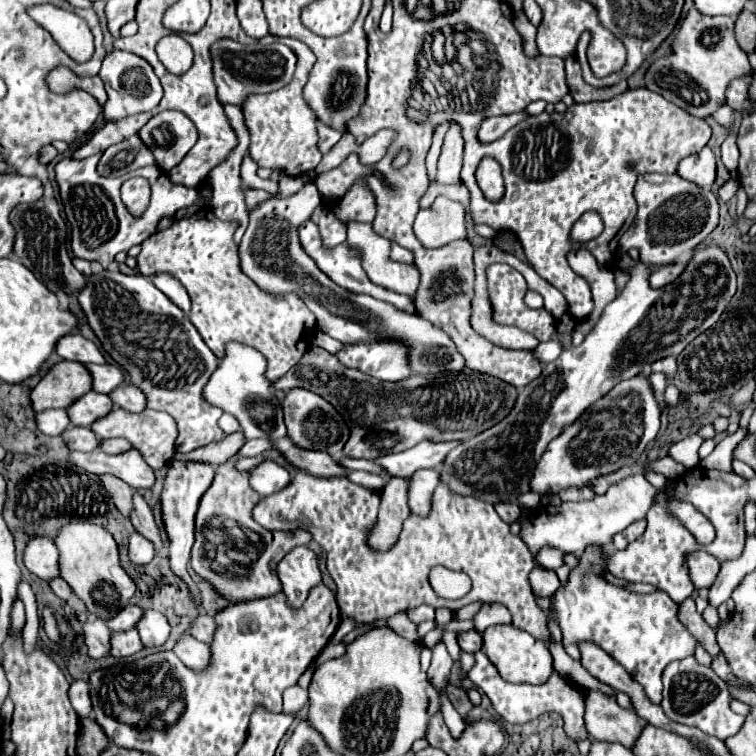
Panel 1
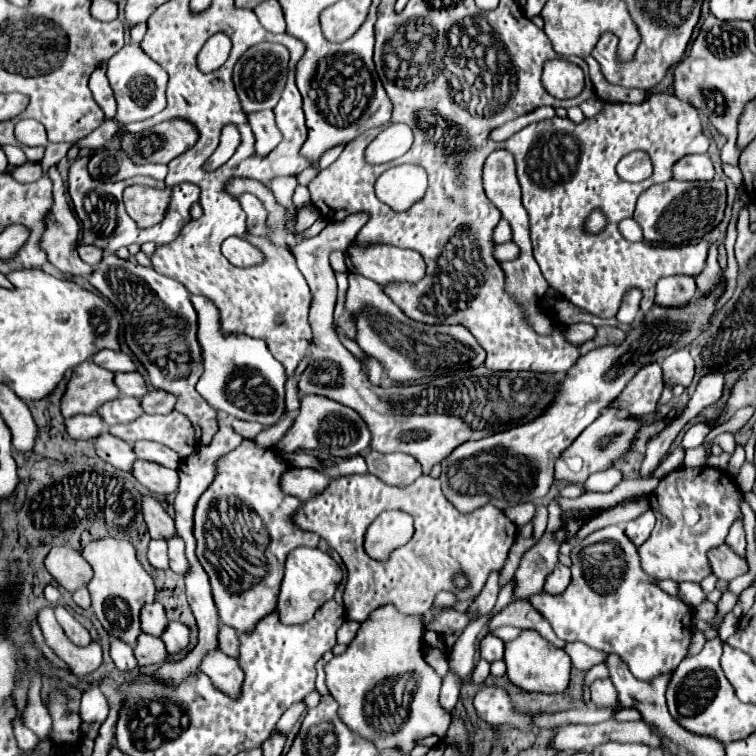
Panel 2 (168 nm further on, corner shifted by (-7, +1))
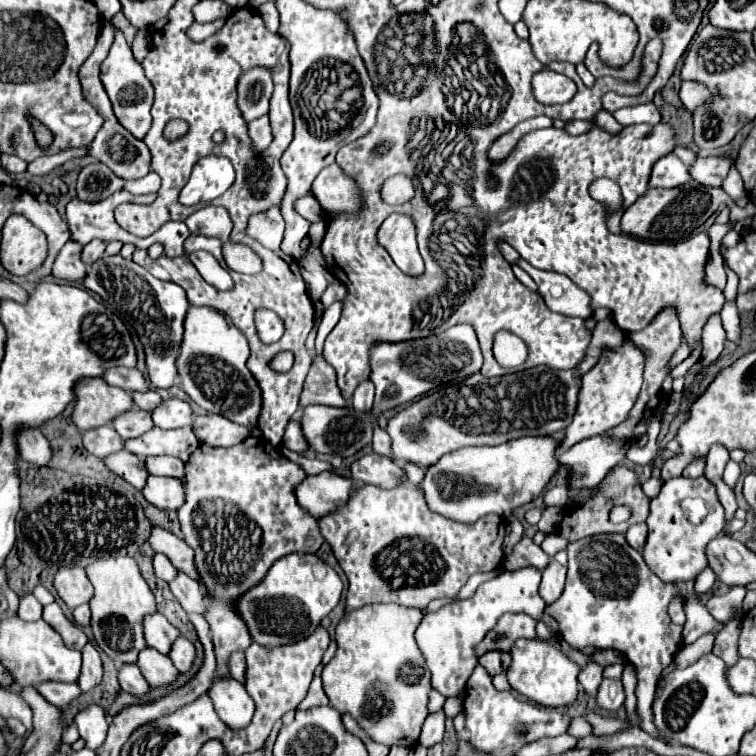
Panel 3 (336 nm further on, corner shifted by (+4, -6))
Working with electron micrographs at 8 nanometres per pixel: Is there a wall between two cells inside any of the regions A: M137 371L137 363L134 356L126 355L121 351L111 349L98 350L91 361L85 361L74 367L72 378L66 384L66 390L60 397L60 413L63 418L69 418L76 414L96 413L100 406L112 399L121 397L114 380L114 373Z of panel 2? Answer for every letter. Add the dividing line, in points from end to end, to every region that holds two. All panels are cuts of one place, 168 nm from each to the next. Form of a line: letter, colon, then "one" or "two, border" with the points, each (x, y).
A: two, border (90, 361), (102, 367), (113, 373)

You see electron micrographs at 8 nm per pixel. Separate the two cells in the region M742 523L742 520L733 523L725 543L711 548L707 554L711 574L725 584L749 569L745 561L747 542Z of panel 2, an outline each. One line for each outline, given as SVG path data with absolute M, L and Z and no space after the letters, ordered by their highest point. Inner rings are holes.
M742 520L733 523L733 526L730 527L729 534L727 534L725 544L731 547L732 551L735 551L736 555L741 556L742 559L746 559L747 542L745 540L745 531L742 523Z
M725 543L717 546L717 548L711 548L708 551L707 558L711 574L725 584L736 576L745 574L749 569L745 559L736 555L735 551L732 551L731 547Z

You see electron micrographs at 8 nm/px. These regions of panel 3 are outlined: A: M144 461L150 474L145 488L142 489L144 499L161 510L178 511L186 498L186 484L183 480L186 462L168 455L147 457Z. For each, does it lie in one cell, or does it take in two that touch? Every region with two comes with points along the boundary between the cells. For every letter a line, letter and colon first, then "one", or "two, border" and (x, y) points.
A: two, border (150, 475), (164, 475), (182, 479)

